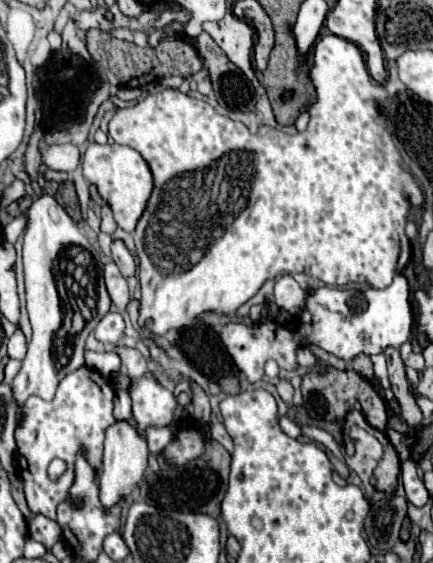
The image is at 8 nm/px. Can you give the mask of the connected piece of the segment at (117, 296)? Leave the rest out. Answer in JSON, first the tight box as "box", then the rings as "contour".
{"box":[104,261,130,311],"contour":[[[110,261],[104,265],[104,277],[106,277],[106,287],[108,287],[108,293],[110,293],[110,299],[112,303],[124,311],[130,303],[130,293],[128,293],[128,283],[126,279],[120,275],[118,267]]]}

